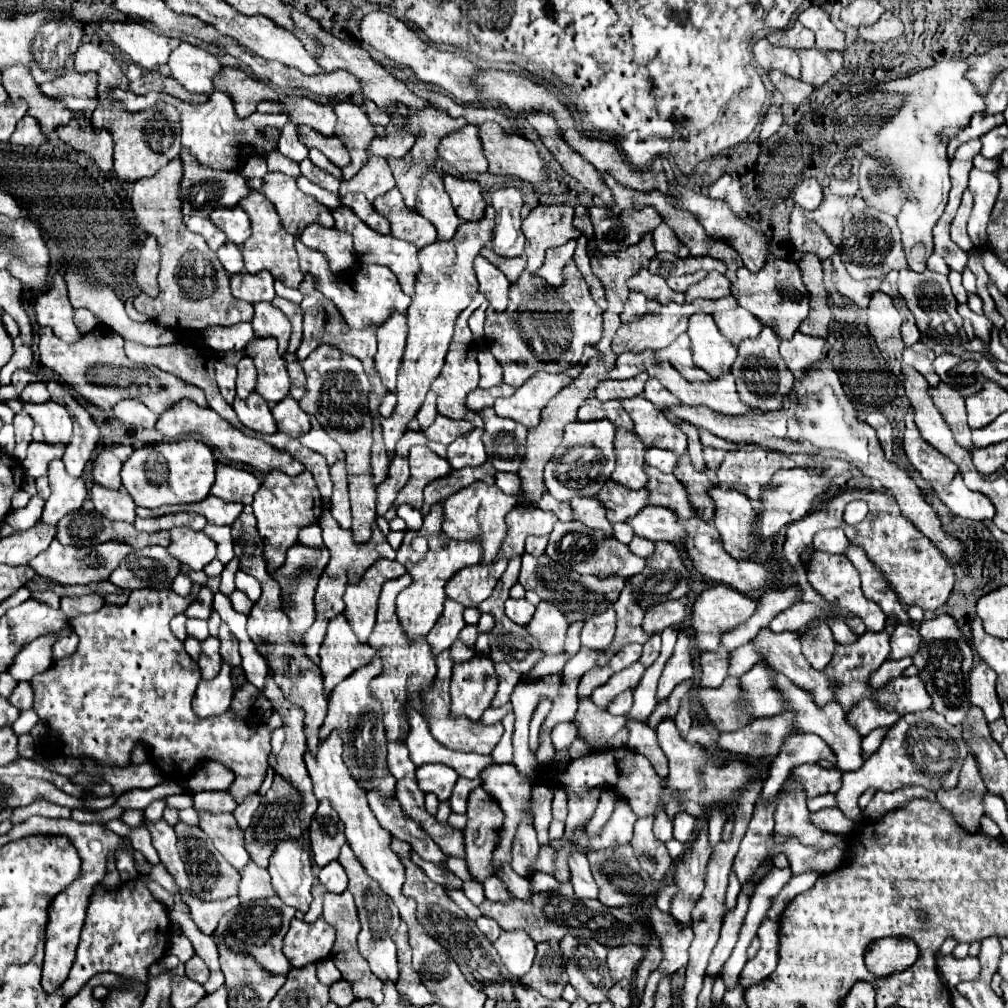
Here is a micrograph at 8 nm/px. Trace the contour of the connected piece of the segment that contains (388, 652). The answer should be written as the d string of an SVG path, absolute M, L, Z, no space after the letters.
M406 572L404 576L398 576L382 586L382 594L378 600L378 620L376 620L374 632L368 638L368 644L372 644L374 648L380 650L380 658L382 658L382 666L384 666L382 672L372 680L372 692L382 702L384 728L386 728L388 740L406 738L408 722L404 718L404 704L410 702L416 710L420 710L420 706L422 706L420 692L428 690L428 686L436 674L434 656L432 656L430 644L426 642L426 636L422 636L418 640L410 640L408 634L402 630L402 624L398 622L398 616L396 616L396 596L410 582L412 582L412 578Z

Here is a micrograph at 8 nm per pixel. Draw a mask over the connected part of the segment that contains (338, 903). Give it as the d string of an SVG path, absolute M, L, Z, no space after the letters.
M346 890L342 894L326 894L324 896L324 914L322 918L334 926L336 930L336 942L334 942L334 948L332 948L332 958L334 958L334 964L336 968L342 972L342 978L352 982L352 992L356 998L368 998L372 1000L374 1004L380 1004L382 1002L382 982L372 974L368 962L360 956L358 952L358 946L356 946L356 936L360 932L360 922L358 922L358 912L356 912L356 906L354 906L354 898L352 894Z

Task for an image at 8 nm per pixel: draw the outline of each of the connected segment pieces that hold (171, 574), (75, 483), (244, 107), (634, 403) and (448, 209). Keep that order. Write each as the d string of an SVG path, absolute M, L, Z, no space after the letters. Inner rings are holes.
M142 548L130 552L108 580L122 590L168 590L172 586L172 580L180 572L178 566L180 562L170 558L168 548Z
M52 462L48 466L48 480L52 494L46 500L40 522L50 522L50 526L56 526L64 514L80 510L86 500L86 486L82 478L72 478L66 474L62 462Z
M224 68L214 78L214 88L222 90L226 96L230 96L234 110L240 118L248 118L252 112L256 112L256 106L264 100L280 100L278 94L264 82L254 80L242 70L236 68ZM262 94L262 98L260 98Z
M636 396L630 400L622 400L622 406L634 420L634 430L646 446L670 450L674 454L684 454L688 444L686 434L680 430L678 424L674 424L660 410L656 410L652 402L642 396Z
M430 170L422 180L416 208L420 216L428 218L436 226L438 240L450 240L456 228L462 224L456 210L452 210L454 206L450 202L450 196L446 194L442 178L434 170Z

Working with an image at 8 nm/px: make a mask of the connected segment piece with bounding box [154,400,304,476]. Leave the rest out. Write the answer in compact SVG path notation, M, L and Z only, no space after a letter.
M182 400L182 402L176 402L174 406L170 406L170 410L164 410L158 420L156 420L156 426L154 426L166 440L178 440L178 438L198 438L198 440L204 440L208 442L212 448L218 448L228 460L232 462L242 462L258 472L270 472L270 470L282 470L284 474L300 474L304 470L304 466L294 460L292 456L276 450L274 446L266 444L264 440L258 440L258 438L250 438L246 436L240 428L232 426L230 422L226 422L222 416L218 416L214 410L210 408L200 408L200 406L194 406L194 402L190 400Z

